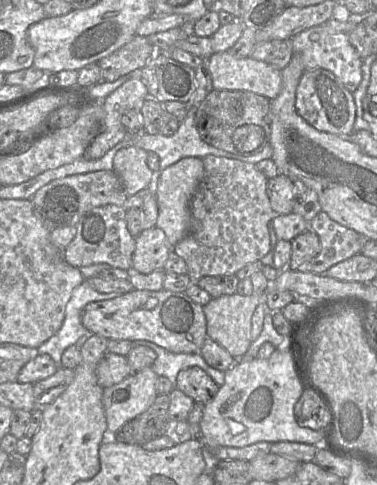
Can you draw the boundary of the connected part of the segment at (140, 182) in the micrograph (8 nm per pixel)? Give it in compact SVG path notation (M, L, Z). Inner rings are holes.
M135 145L124 147L115 154L113 171L120 178L128 196L148 188L153 174L147 165L147 151Z

